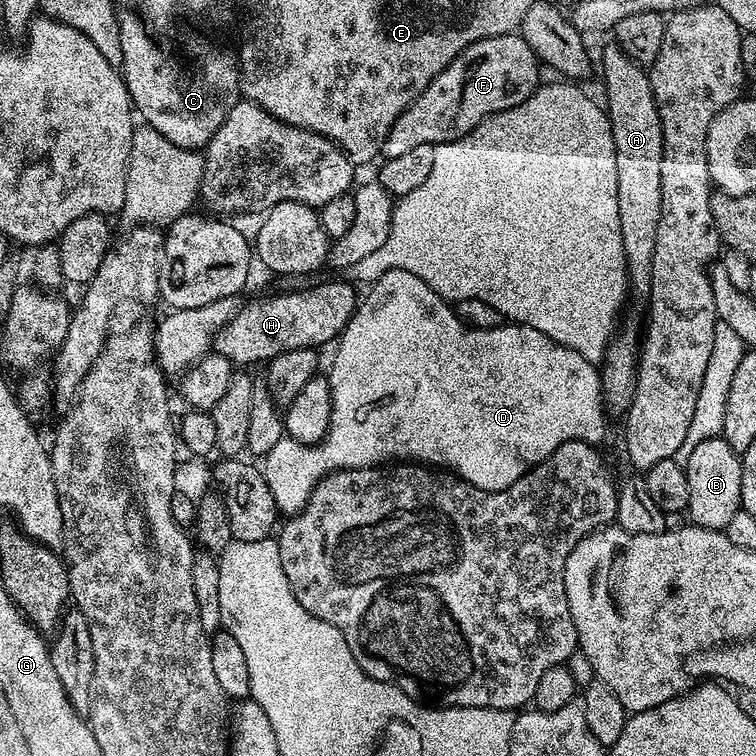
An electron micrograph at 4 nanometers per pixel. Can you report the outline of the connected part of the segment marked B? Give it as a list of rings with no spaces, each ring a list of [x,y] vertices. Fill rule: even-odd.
[[[723,435],[714,438],[706,438],[704,442],[698,442],[690,454],[690,458],[684,464],[686,482],[690,482],[690,502],[686,509],[686,516],[697,528],[714,528],[723,530],[728,525],[730,518],[740,509],[742,498],[742,466],[741,457],[724,441]]]

